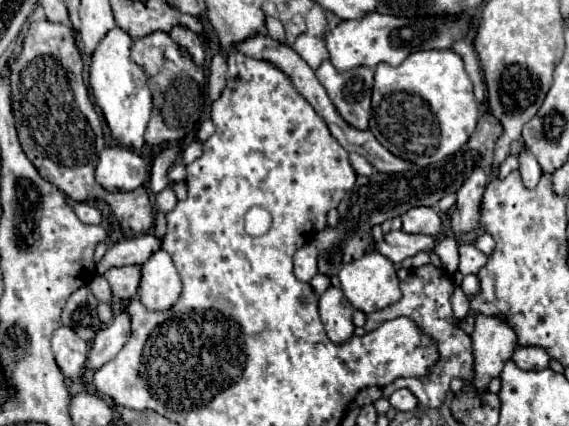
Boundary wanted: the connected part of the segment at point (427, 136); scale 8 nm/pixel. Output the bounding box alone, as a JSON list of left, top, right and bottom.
[372,51,478,167]

